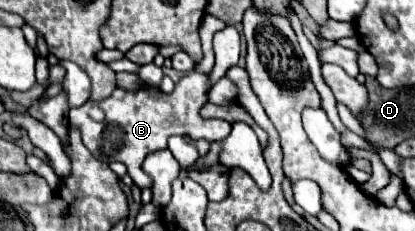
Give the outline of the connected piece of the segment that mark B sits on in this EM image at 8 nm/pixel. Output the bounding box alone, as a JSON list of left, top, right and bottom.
[70,72,232,188]

